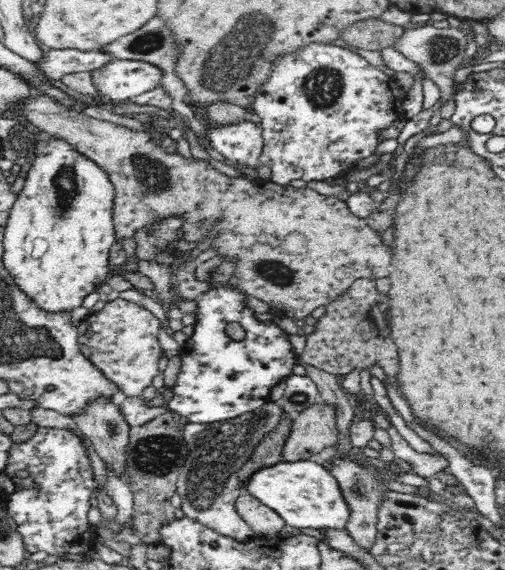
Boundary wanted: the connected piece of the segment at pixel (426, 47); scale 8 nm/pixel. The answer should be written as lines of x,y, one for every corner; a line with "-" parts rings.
429,22
415,29
405,29
404,33
391,45
391,48
404,54
406,59
416,62
418,67
422,68
425,77
439,87
438,103
442,103
444,106
450,101
455,86
452,72
461,65
466,56
466,38
462,31
451,27
440,30

